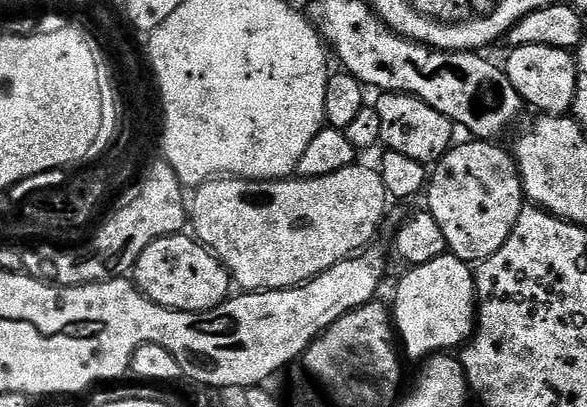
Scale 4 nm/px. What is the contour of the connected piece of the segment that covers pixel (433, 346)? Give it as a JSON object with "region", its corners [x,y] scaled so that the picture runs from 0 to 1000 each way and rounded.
{"region":[[[755,627],[736,636],[736,646],[704,654],[692,668],[698,671],[687,676],[685,693],[678,700],[678,722],[671,730],[671,749],[668,747],[668,789],[676,801],[675,818],[688,867],[692,855],[695,875],[724,882],[734,872],[753,872],[761,862],[773,862],[773,855],[779,860],[792,850],[807,823],[811,786],[807,661],[780,631]]]}

